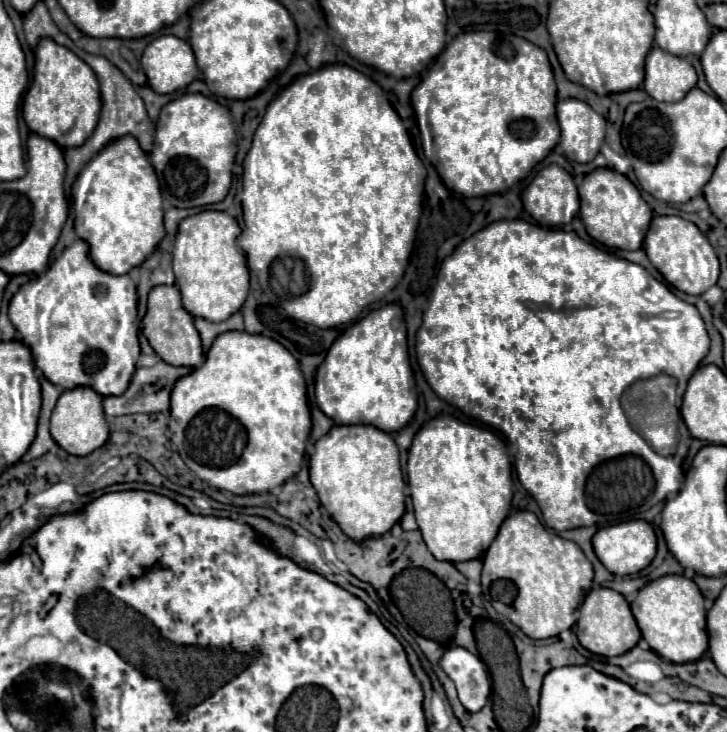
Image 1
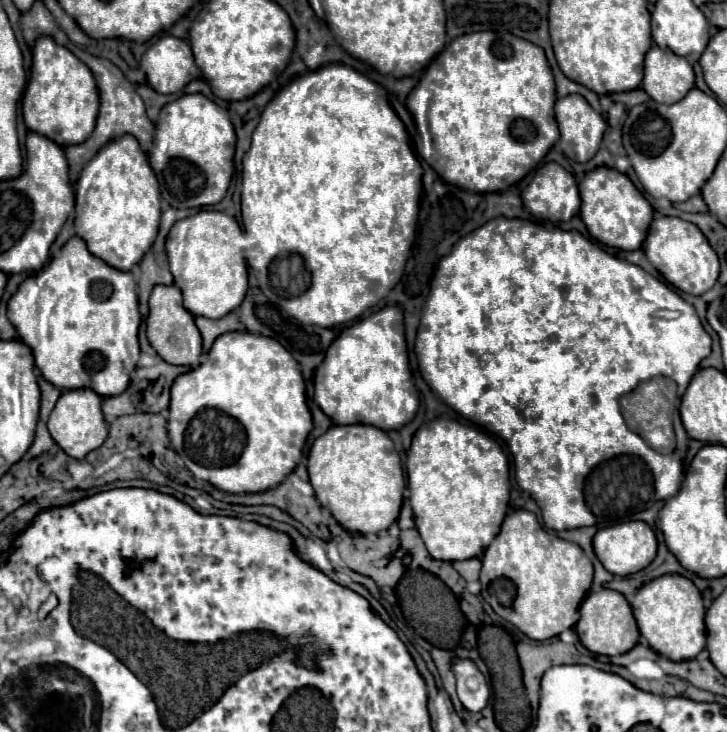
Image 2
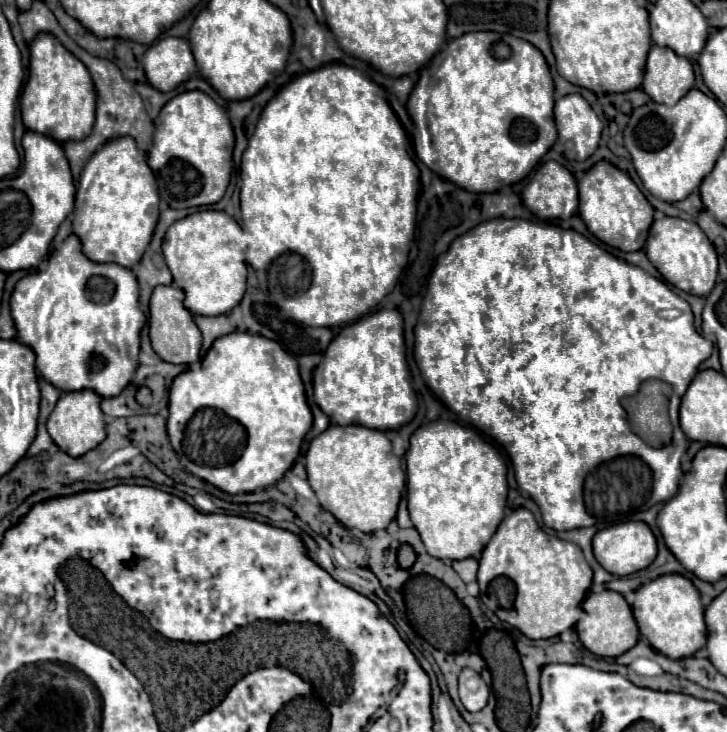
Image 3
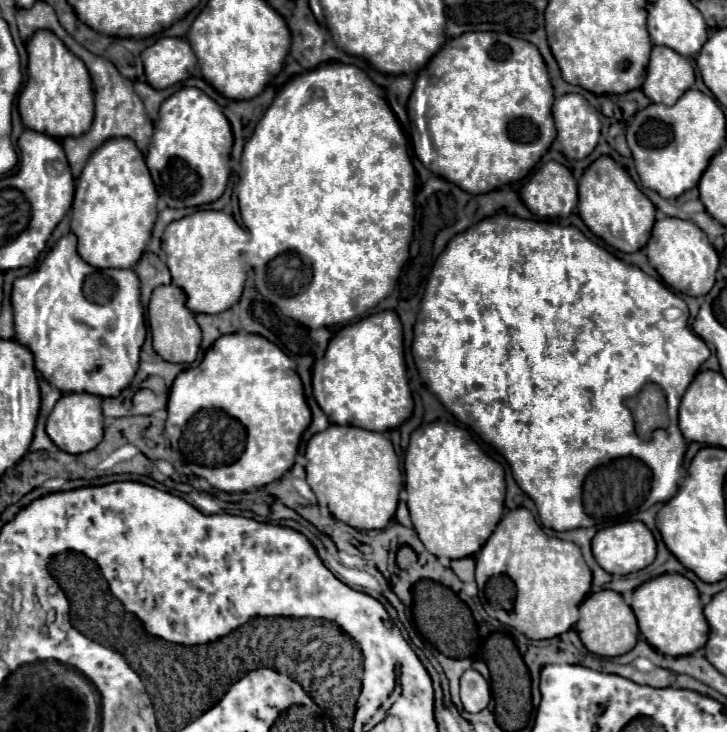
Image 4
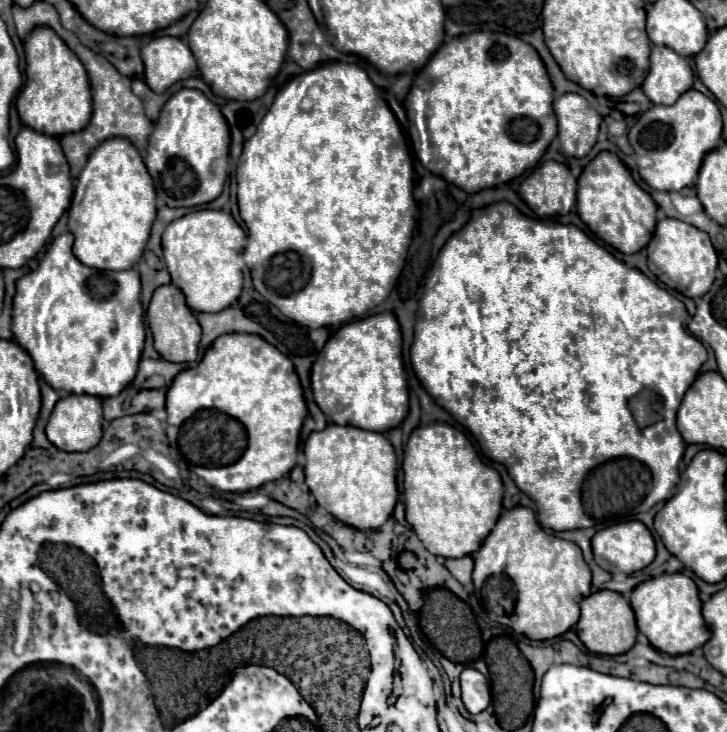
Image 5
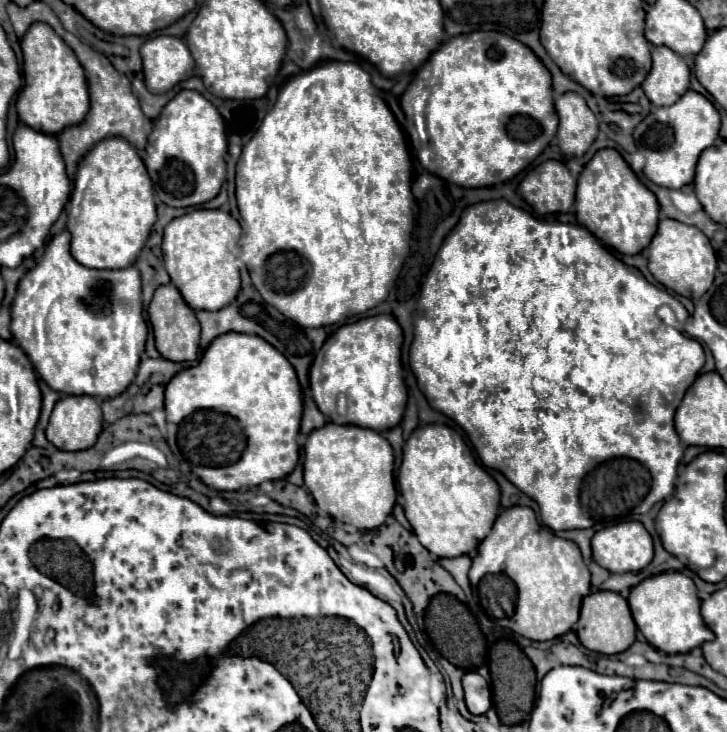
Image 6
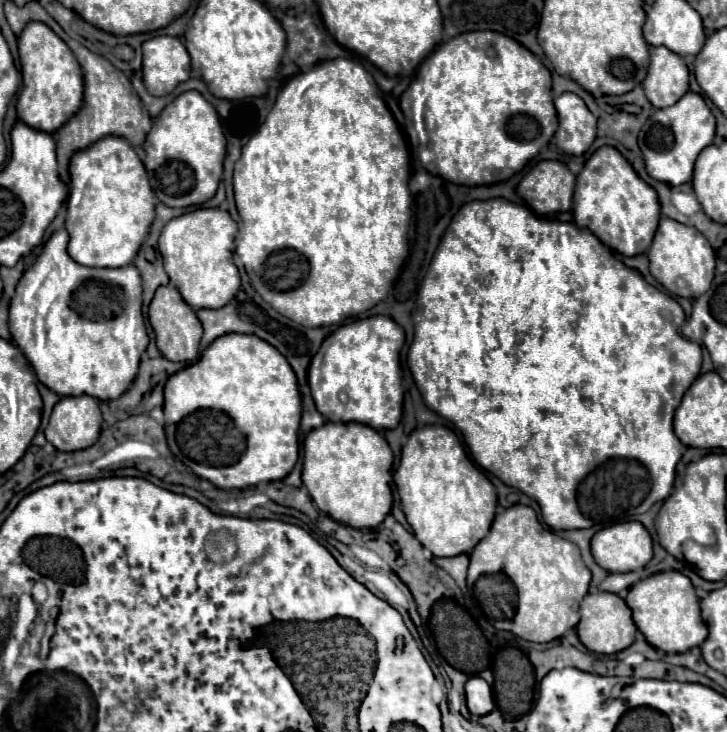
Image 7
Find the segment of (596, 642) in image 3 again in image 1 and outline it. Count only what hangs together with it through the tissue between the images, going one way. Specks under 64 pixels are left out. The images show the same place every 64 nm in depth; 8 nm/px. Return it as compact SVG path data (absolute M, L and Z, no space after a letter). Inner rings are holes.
M610 588L592 590L586 596L586 600L580 608L580 618L576 622L576 636L586 650L590 650L592 654L598 654L598 656L606 656L606 658L628 652L642 638L628 602L624 600L622 594L618 594L616 590L610 590Z

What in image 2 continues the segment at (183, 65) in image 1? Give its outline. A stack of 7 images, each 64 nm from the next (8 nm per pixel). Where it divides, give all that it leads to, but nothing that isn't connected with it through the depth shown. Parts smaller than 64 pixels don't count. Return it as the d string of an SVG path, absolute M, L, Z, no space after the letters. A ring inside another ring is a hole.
M176 36L158 38L142 56L140 68L160 94L174 94L200 76L190 46Z

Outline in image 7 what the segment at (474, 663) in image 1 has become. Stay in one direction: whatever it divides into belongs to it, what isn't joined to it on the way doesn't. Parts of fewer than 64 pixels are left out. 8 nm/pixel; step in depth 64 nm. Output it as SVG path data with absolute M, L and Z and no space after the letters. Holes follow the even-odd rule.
M470 676L466 682L466 704L470 714L484 716L494 710L494 698L490 684L480 676Z

